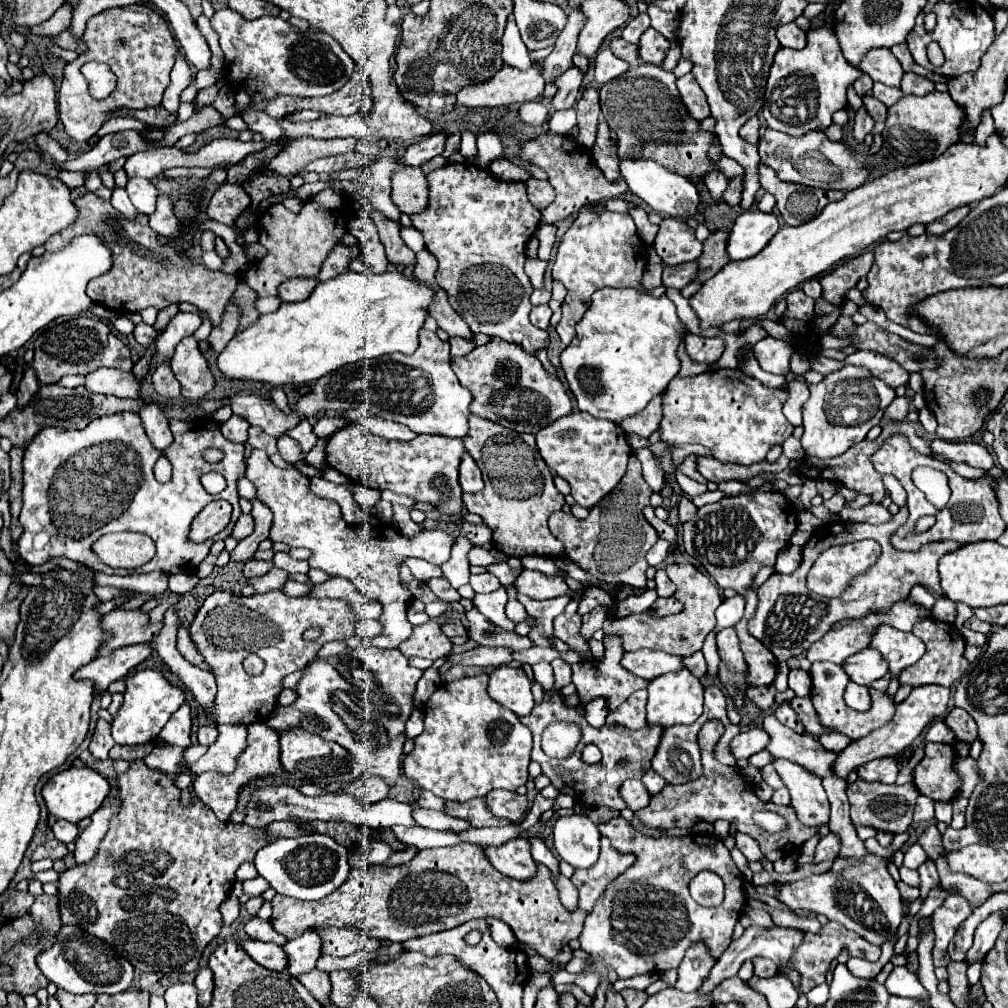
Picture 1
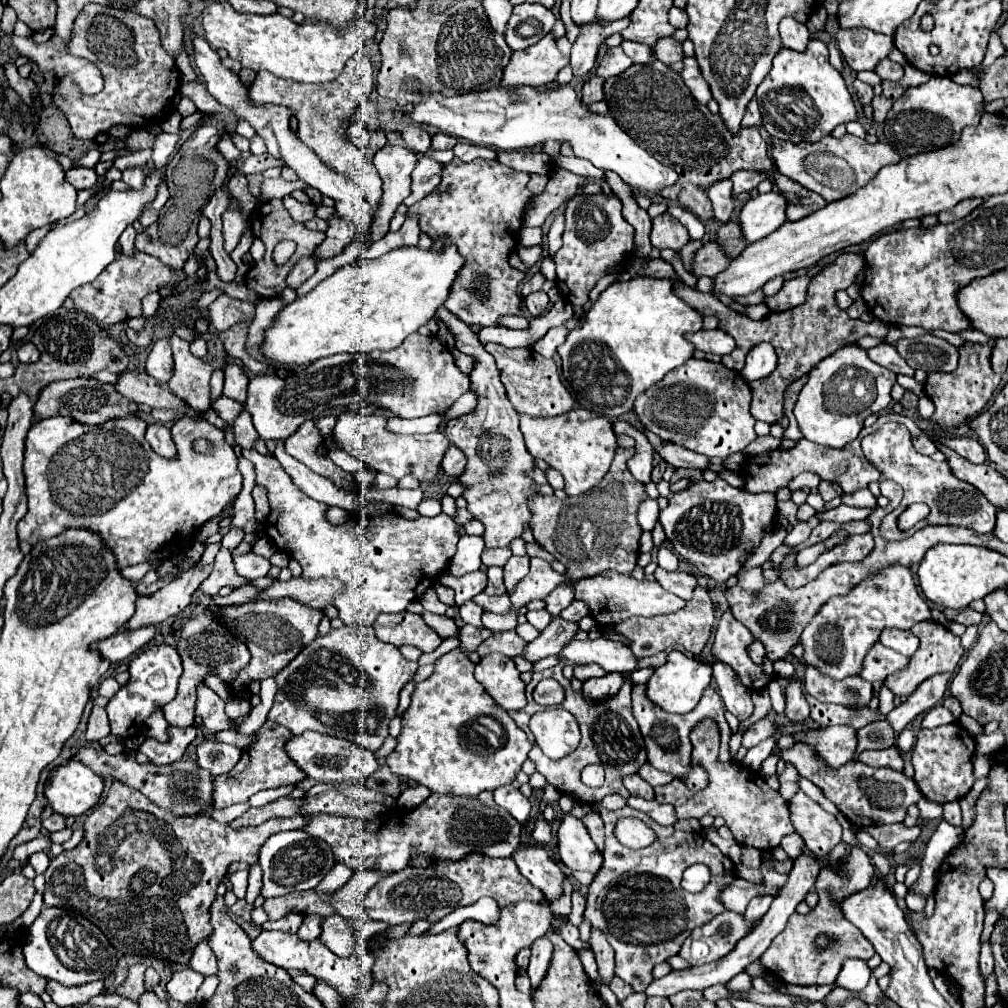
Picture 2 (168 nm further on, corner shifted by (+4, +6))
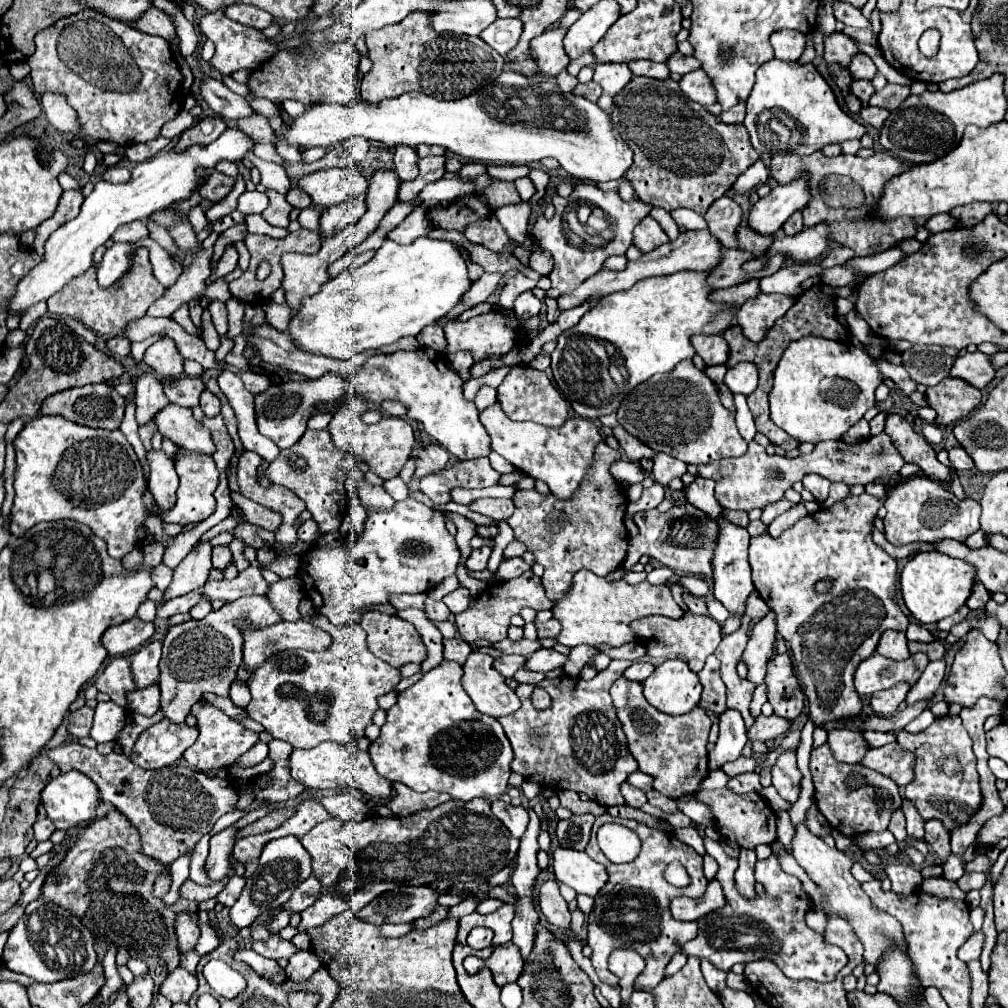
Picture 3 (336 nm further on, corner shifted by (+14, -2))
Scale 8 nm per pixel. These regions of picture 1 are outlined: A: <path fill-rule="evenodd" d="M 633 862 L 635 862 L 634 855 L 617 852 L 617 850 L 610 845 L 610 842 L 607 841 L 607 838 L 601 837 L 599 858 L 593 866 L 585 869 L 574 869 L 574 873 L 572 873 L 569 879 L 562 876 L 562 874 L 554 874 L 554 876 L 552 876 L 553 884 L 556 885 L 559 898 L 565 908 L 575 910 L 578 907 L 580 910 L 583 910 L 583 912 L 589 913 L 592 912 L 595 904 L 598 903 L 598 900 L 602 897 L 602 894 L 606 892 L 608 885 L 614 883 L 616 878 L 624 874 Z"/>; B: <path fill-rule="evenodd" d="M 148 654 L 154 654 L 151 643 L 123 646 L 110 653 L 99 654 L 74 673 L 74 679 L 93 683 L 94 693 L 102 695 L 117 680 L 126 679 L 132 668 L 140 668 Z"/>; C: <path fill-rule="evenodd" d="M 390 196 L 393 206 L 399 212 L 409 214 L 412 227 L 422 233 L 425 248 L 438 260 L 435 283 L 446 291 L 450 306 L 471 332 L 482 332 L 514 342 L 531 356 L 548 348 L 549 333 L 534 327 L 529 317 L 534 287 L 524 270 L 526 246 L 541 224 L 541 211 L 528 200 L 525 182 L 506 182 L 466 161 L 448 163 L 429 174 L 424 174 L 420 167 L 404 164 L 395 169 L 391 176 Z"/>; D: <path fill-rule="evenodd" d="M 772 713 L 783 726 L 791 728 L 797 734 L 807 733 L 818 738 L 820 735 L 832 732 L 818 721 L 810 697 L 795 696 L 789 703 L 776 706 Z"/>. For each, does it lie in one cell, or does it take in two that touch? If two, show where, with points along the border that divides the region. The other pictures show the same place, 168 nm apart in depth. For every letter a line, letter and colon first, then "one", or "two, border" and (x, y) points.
A: two, border (569, 878), (578, 893), (577, 906)
B: one
C: two, border (425, 174), (426, 188), (428, 190), (426, 205), (421, 211), (410, 215)
D: two, border (789, 703), (788, 705), (798, 717), (805, 732)

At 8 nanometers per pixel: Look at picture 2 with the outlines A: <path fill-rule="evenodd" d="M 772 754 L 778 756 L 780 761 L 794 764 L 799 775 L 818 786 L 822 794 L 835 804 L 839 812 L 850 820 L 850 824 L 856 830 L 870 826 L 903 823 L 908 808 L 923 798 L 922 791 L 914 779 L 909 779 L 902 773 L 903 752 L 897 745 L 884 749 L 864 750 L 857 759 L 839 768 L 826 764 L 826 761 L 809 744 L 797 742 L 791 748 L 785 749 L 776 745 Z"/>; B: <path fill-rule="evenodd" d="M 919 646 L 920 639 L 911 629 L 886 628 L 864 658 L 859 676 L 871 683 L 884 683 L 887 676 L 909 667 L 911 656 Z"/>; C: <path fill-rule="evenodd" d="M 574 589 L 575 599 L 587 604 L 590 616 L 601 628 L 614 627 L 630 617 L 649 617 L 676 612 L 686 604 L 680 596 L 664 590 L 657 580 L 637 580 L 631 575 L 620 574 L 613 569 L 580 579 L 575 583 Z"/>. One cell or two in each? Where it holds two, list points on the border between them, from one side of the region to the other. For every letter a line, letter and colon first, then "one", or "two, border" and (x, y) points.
A: two, border (856, 759), (868, 765), (891, 767), (901, 771)
B: two, border (879, 641), (895, 650), (910, 657)
C: one

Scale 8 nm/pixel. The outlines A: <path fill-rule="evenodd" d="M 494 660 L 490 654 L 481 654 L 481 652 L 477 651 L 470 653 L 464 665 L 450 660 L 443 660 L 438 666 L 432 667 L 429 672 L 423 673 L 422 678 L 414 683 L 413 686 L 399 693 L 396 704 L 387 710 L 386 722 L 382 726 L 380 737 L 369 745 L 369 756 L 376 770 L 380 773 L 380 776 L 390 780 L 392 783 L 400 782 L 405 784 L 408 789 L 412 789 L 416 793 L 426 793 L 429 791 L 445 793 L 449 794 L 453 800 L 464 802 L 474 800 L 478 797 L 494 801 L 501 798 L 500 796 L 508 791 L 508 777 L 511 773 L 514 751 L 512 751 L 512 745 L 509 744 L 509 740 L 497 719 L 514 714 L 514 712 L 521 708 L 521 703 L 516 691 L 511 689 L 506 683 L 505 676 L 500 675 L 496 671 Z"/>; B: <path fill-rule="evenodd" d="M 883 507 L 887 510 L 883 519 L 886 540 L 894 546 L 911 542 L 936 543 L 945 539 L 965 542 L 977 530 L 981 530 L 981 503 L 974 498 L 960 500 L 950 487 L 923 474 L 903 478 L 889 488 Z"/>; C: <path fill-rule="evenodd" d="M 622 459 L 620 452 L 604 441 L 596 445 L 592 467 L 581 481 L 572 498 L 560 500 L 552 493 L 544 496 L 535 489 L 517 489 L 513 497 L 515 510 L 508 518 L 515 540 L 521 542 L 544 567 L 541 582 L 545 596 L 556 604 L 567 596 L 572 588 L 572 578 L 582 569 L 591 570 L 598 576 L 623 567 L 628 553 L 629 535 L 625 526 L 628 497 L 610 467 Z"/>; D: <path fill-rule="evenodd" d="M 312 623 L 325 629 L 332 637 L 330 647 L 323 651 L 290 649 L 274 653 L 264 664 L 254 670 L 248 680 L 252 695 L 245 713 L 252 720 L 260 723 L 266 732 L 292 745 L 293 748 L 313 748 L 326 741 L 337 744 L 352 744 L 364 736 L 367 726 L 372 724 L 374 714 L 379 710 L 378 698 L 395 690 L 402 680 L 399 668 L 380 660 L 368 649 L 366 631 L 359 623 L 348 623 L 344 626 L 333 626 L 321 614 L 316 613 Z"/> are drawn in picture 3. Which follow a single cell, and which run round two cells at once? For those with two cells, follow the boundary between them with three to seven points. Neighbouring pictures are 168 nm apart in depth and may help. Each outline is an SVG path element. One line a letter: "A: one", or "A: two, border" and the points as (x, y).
A: two, border (462, 665), (460, 683), (463, 690), (478, 710), (497, 718)
B: one
C: one
D: one

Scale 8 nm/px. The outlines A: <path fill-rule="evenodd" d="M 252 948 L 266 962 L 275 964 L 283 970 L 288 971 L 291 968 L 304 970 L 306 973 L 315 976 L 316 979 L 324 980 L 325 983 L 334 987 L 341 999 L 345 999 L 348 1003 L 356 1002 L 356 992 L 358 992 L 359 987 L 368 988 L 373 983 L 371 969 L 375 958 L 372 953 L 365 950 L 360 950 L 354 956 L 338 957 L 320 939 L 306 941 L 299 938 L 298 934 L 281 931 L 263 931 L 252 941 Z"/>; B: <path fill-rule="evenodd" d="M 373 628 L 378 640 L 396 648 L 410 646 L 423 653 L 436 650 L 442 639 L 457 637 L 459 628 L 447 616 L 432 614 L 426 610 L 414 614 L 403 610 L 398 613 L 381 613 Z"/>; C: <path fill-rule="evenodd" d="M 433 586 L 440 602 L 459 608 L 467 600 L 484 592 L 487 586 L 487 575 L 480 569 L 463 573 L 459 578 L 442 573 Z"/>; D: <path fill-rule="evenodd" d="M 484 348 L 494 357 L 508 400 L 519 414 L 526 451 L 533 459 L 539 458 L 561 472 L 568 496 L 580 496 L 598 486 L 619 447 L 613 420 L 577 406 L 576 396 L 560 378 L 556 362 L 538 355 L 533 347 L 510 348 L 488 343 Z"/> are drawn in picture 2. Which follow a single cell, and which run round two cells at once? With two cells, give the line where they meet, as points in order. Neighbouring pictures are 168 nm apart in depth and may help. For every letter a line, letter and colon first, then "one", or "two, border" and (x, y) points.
A: one
B: two, border (420, 614), (430, 626), (442, 638)
C: two, border (436, 582), (446, 585), (454, 593), (455, 606)
D: two, border (576, 406), (566, 413), (554, 416), (519, 415)

